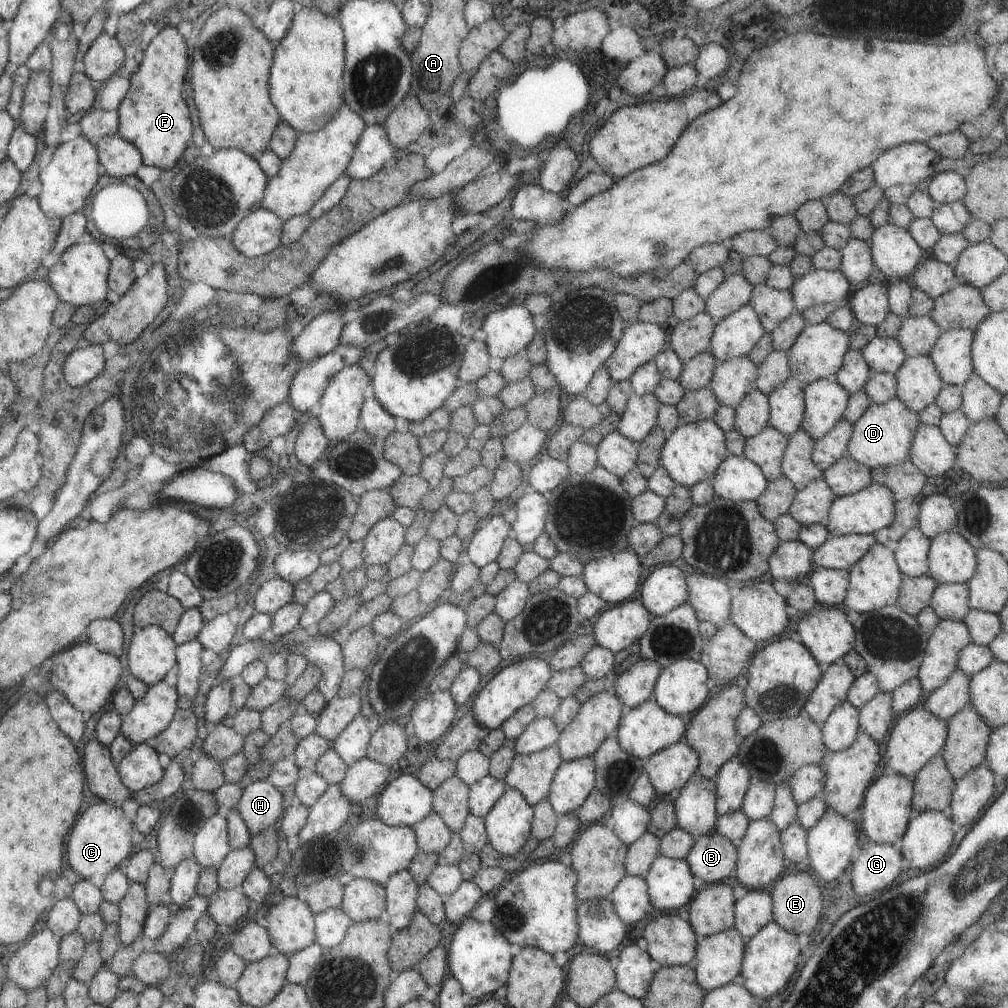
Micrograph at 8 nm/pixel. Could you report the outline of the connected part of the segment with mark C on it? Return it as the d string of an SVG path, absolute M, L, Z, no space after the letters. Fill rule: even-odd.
M101 800L89 806L74 820L65 841L71 870L83 879L91 878L95 874L106 875L111 869L115 869L123 858L127 858L132 846L130 836L133 830L132 822L123 815L120 806Z

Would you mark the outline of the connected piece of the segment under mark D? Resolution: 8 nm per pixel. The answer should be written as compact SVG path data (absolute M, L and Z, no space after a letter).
M897 397L884 403L871 403L852 424L846 455L869 470L902 463L908 458L909 443L918 424L917 413L908 409Z

